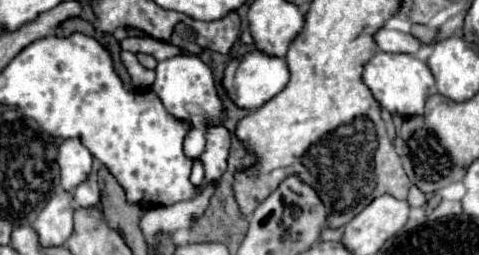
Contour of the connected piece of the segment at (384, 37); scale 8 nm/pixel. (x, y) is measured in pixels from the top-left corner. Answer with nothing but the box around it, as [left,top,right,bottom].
[372,29,420,53]

